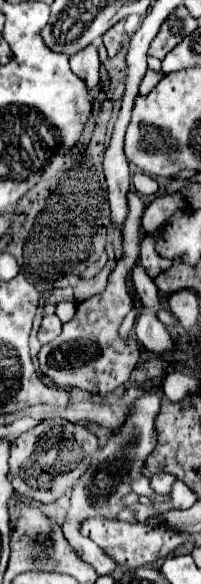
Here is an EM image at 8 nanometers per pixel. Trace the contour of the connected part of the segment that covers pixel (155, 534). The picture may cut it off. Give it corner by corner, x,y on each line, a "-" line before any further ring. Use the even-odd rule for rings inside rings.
89,518
81,522
81,534
91,538
105,554
115,558
117,564
123,568
139,568
145,564
155,564
157,560
165,558
169,552
173,552
179,544
185,542
185,534
177,534
173,530
167,530
165,526
147,526
141,522
129,524
129,522
119,522
119,520
105,520
105,518

